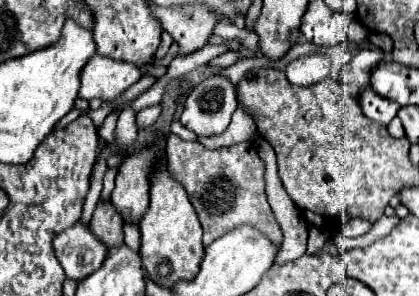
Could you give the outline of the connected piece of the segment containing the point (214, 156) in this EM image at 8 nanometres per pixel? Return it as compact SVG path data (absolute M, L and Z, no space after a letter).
M170 135L166 143L166 157L170 177L186 189L188 199L196 209L204 229L204 247L242 223L254 225L276 245L282 243L280 225L276 223L264 193L264 163L258 157L254 143L246 141L240 145L210 151L198 141L182 141L180 137Z

